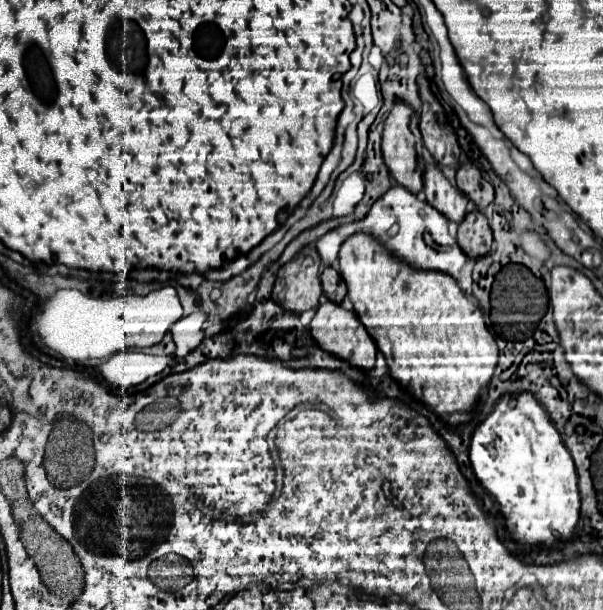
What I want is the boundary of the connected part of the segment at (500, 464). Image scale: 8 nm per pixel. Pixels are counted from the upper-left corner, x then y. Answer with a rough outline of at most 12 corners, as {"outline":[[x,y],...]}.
{"outline":[[530,391],[472,433],[470,463],[526,545],[580,515],[574,461]]}

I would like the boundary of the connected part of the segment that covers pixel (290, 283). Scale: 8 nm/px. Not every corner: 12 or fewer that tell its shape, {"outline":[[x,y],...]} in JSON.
{"outline":[[306,245],[278,269],[284,309],[318,307],[322,261]]}

